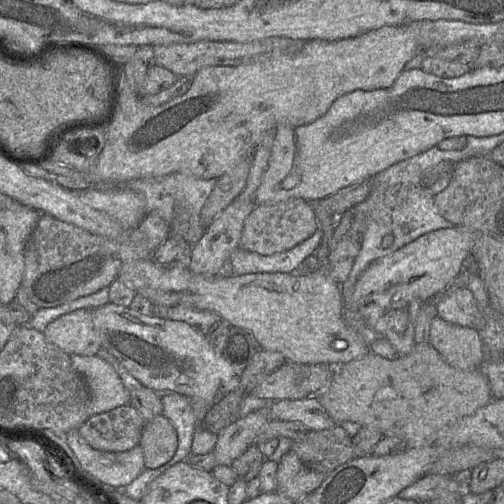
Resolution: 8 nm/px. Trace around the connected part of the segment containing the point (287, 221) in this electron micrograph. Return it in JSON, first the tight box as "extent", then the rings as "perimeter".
{"extent":[238,198,318,255],"perimeter":[[[300,198],[257,205],[243,224],[238,248],[261,255],[287,251],[309,238],[317,229],[318,223],[310,203]]]}

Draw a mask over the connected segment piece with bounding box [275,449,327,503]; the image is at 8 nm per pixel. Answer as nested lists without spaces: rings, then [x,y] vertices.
[[[290,449],[279,463],[275,491],[297,503],[316,490],[326,476],[323,473],[309,469]]]

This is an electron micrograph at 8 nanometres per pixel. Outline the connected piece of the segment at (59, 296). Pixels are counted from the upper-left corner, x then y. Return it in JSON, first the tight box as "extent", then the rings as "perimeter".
{"extent":[21,211,170,308],"perimeter":[[[150,211],[134,229],[126,229],[116,239],[91,233],[75,225],[41,214],[24,250],[24,274],[21,287],[39,308],[52,308],[109,287],[127,262],[150,259],[153,251],[170,236],[170,224],[157,212]]]}

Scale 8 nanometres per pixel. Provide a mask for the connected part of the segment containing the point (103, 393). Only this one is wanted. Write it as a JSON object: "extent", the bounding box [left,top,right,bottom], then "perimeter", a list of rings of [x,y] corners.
{"extent":[70,355,130,416],"perimeter":[[[70,355],[90,394],[90,416],[130,405],[130,394],[112,365],[98,355]]]}

